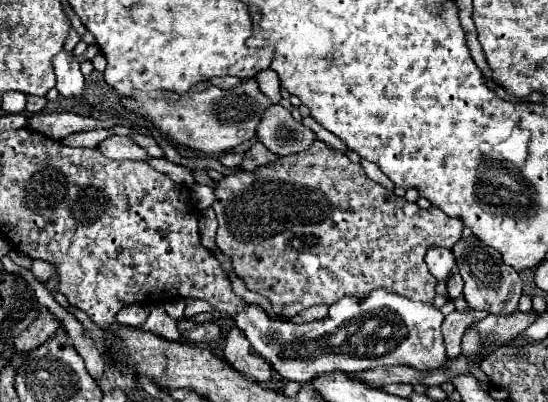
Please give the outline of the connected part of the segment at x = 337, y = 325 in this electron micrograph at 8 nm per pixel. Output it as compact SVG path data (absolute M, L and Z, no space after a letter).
M376 289L372 291L366 299L356 299L356 297L344 297L338 303L330 305L328 317L320 321L310 321L310 323L292 323L292 321L272 321L266 311L258 305L250 305L248 309L240 311L234 317L238 329L244 331L246 339L250 341L252 349L264 357L284 379L290 381L312 381L320 373L330 373L330 371L346 371L346 373L360 373L376 367L392 367L392 365L408 365L416 369L438 369L446 365L446 351L444 351L444 341L440 333L440 325L444 321L444 315L426 303L418 303L406 297L398 297L392 291Z

